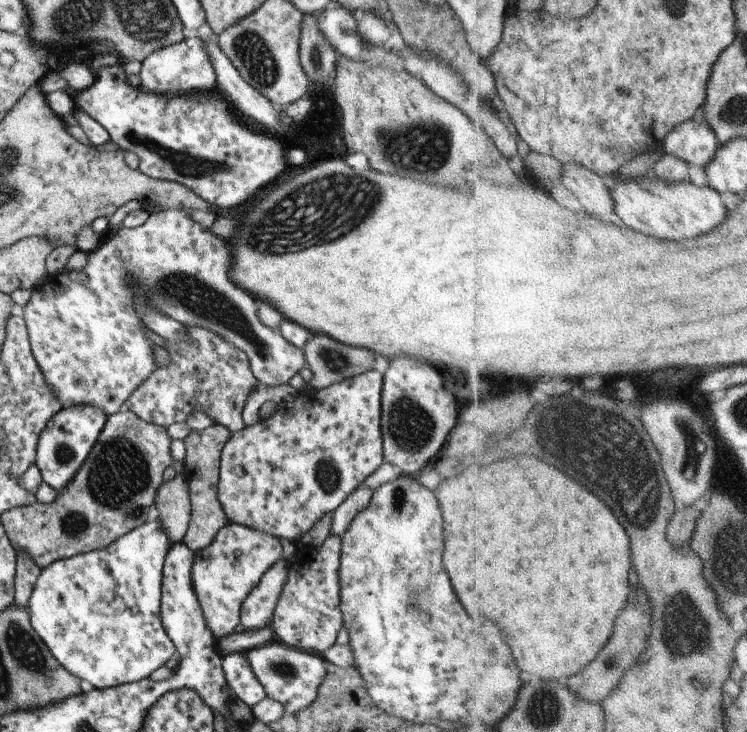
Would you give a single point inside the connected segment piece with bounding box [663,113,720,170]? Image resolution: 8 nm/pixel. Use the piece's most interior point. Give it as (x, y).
(695, 141)

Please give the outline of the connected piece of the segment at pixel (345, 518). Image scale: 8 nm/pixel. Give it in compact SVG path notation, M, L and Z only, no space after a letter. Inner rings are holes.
M361 484L353 492L350 492L341 504L331 512L330 534L341 535L349 526L353 517L364 507L372 497L372 490Z

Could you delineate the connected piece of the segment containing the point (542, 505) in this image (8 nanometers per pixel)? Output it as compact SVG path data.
M519 456L519 458L505 460L505 462L495 462L487 468L467 468L465 474L461 472L457 476L453 474L453 476L442 479L432 493L439 502L439 508L443 514L442 539L445 548L441 556L441 566L451 582L451 588L457 600L465 608L465 612L471 612L471 616L479 612L483 612L483 616L491 616L491 620L495 620L499 628L503 628L505 640L507 644L511 644L511 650L513 650L513 656L519 668L533 676L564 681L590 665L593 658L597 658L597 654L611 638L615 618L625 608L627 596L631 592L631 584L629 584L629 572L633 564L631 562L631 540L623 524L617 520L617 516L595 494L581 488L579 482L575 482L573 478L565 476L557 468L533 456Z

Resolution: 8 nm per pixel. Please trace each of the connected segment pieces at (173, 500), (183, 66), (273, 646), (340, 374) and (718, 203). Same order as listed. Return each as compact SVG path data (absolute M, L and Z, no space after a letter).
M184 472L175 473L170 481L163 481L154 496L158 519L171 544L182 540L190 517L190 496Z
M187 33L181 42L170 44L164 47L157 47L150 52L142 61L139 71L139 90L152 93L186 93L195 91L196 93L212 93L216 84L214 70L210 63L207 49L199 34Z
M276 639L263 646L250 648L243 654L267 696L281 704L290 714L306 709L316 699L328 663L320 655L287 646Z
M310 333L301 349L312 374L311 388L322 389L372 368L374 352L337 342L326 334Z
M619 172L609 177L613 178L610 193L614 200L614 211L624 222L625 226L635 229L637 232L644 232L652 237L667 238L667 240L685 240L695 238L703 232L711 232L713 226L721 224L727 216L728 209L721 200L720 192L716 192L709 184L706 186L697 186L690 181L666 181L655 176L652 179L649 176L640 177L619 177Z

